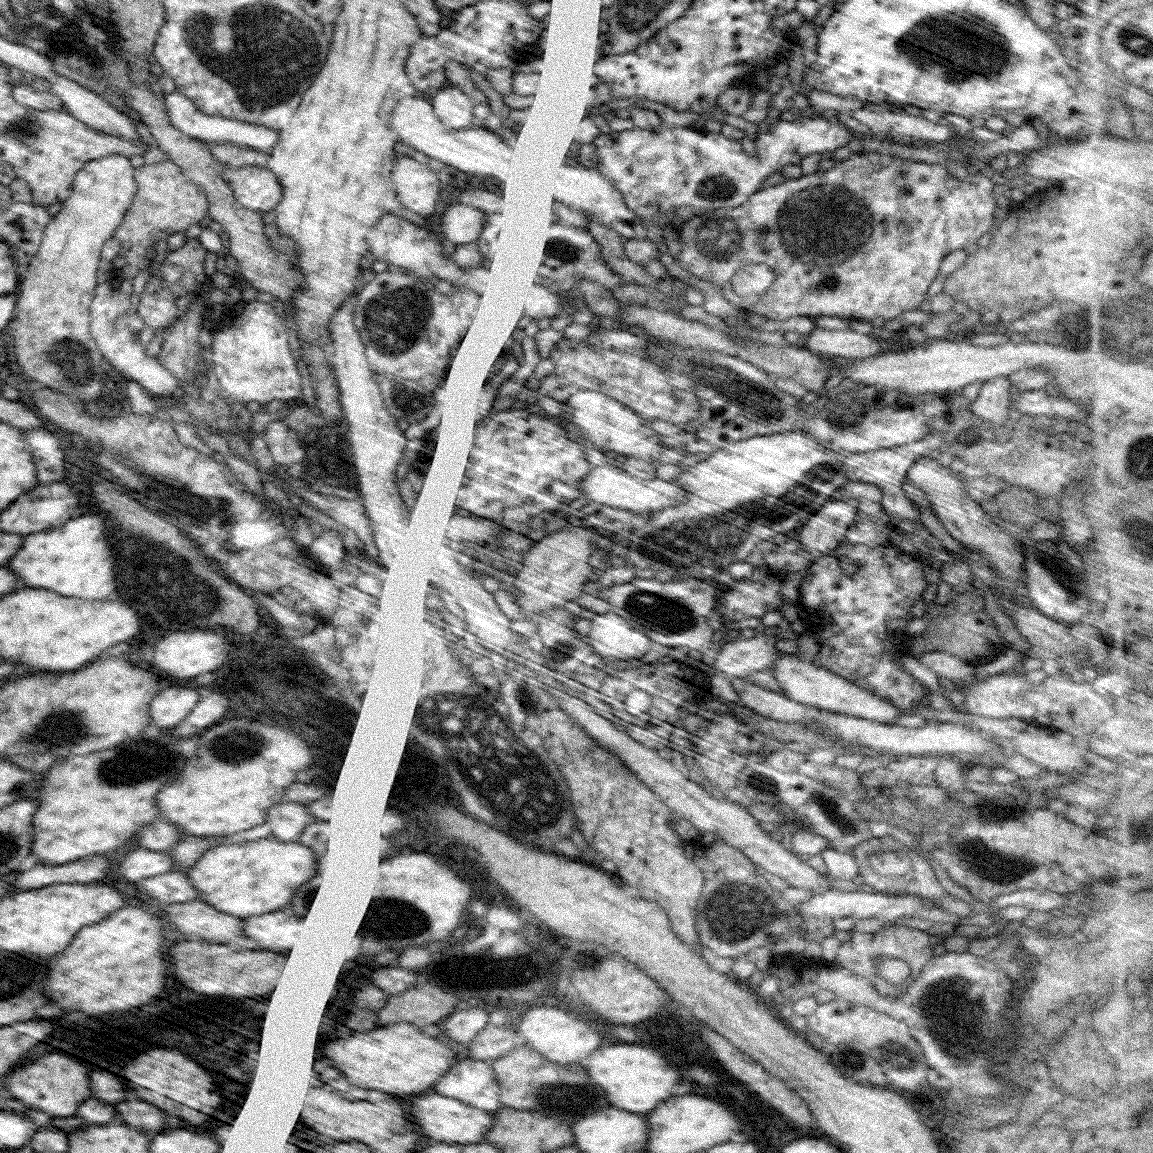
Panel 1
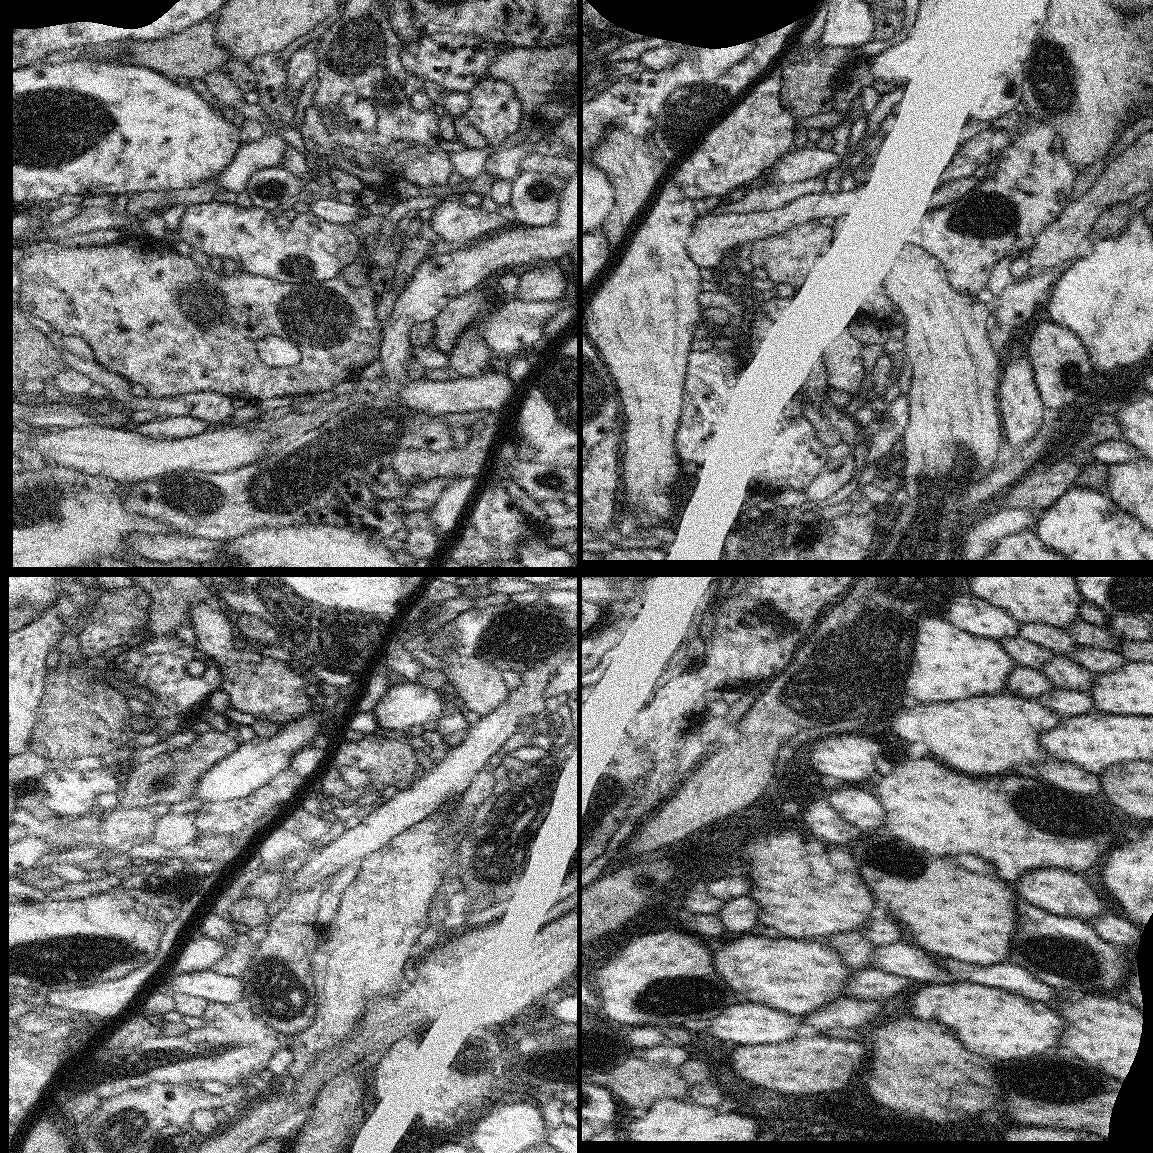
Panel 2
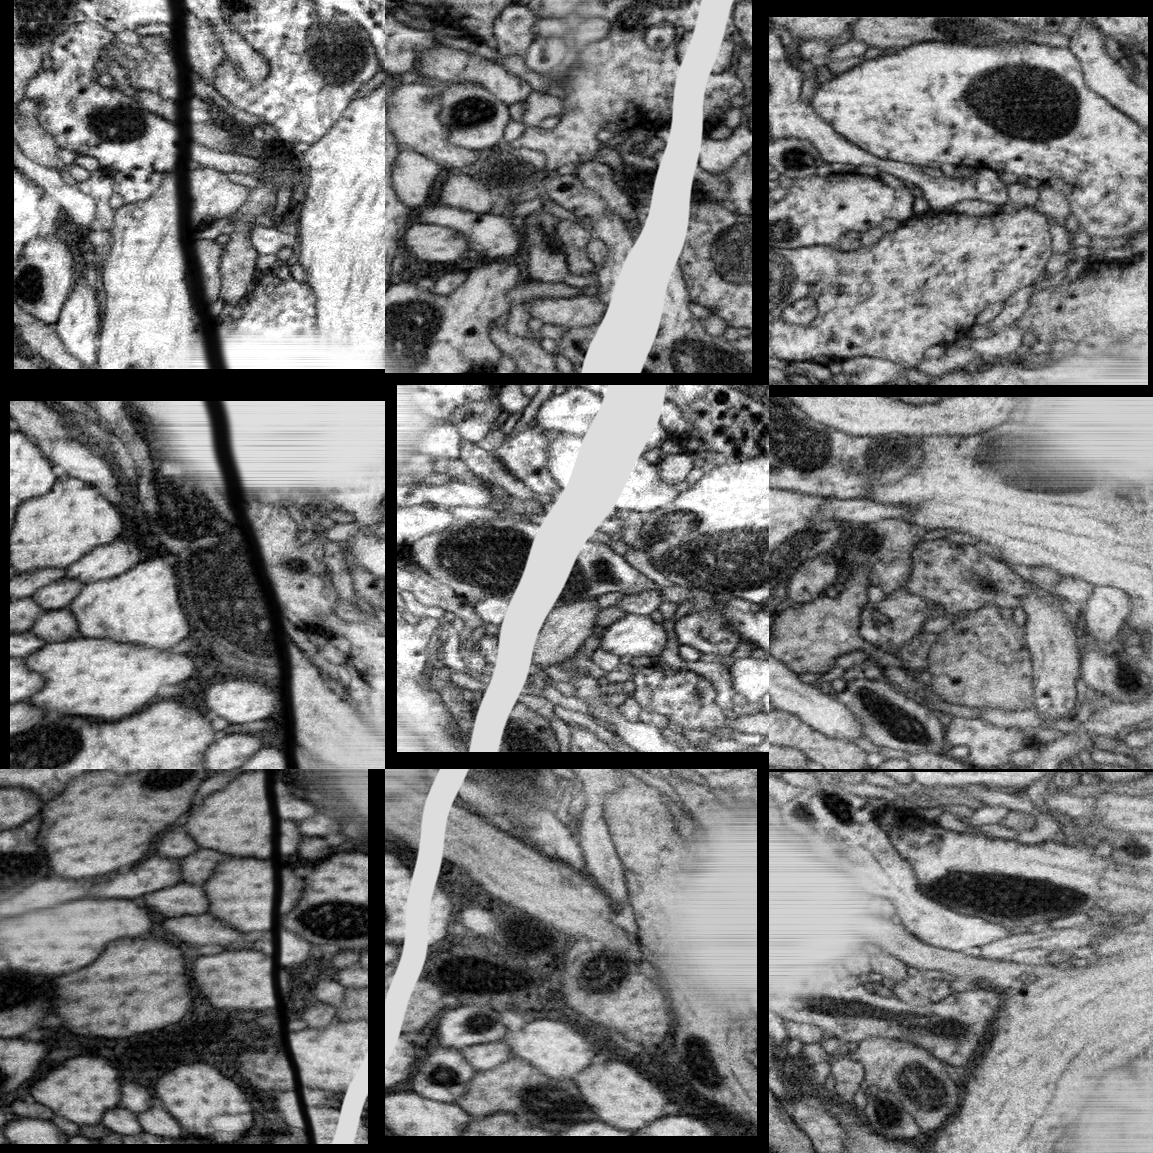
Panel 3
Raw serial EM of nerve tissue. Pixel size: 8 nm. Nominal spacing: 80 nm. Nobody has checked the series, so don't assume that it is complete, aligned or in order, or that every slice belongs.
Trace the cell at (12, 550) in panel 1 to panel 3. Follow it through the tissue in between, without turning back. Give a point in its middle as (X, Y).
(58, 596)

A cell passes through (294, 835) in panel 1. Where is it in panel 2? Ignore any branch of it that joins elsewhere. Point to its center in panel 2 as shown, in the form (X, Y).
(738, 916)

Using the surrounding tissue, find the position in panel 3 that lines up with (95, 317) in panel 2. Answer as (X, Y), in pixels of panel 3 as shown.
(974, 285)

